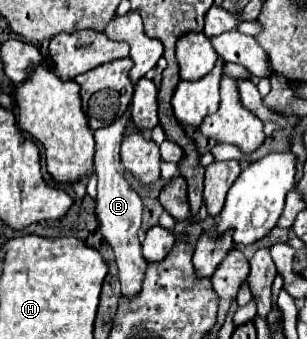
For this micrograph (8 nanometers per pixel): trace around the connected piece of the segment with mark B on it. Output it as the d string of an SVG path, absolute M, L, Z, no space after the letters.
M130 108L114 120L114 124L108 124L102 130L94 132L96 138L96 156L94 156L94 172L98 176L98 200L96 200L96 212L102 222L102 236L112 246L116 254L116 264L120 272L120 284L122 284L122 296L134 298L138 296L144 280L146 260L142 256L142 246L138 240L138 228L142 220L142 200L136 194L136 190L128 184L124 176L124 168L120 164L120 144L124 138L124 128L130 120Z

